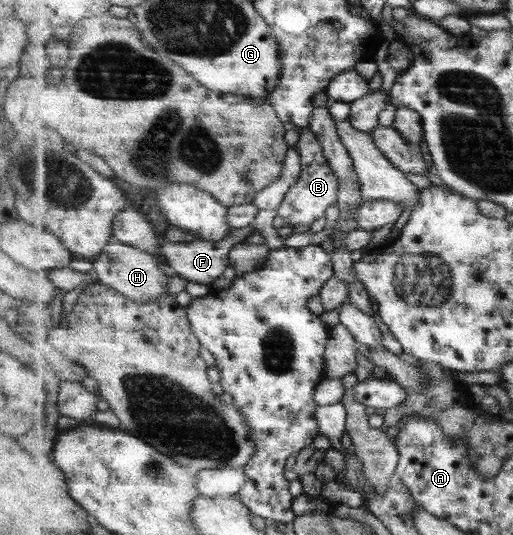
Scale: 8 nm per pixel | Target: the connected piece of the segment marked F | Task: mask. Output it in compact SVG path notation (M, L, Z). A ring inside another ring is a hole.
M253 222L242 228L234 228L231 234L219 242L211 242L199 238L186 243L175 243L166 241L162 246L163 256L167 261L168 268L176 272L179 277L185 278L186 281L206 285L211 287L211 284L227 270L230 264L230 252L236 244L245 242L247 236L251 236L256 228Z

